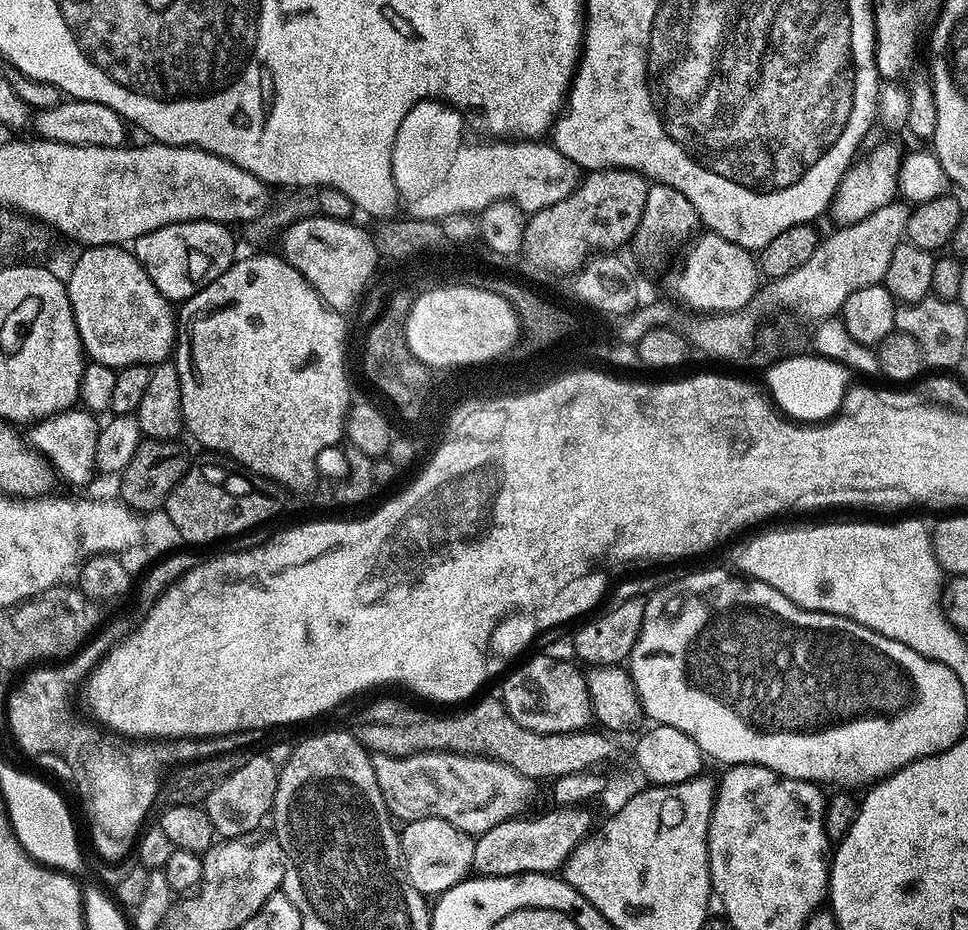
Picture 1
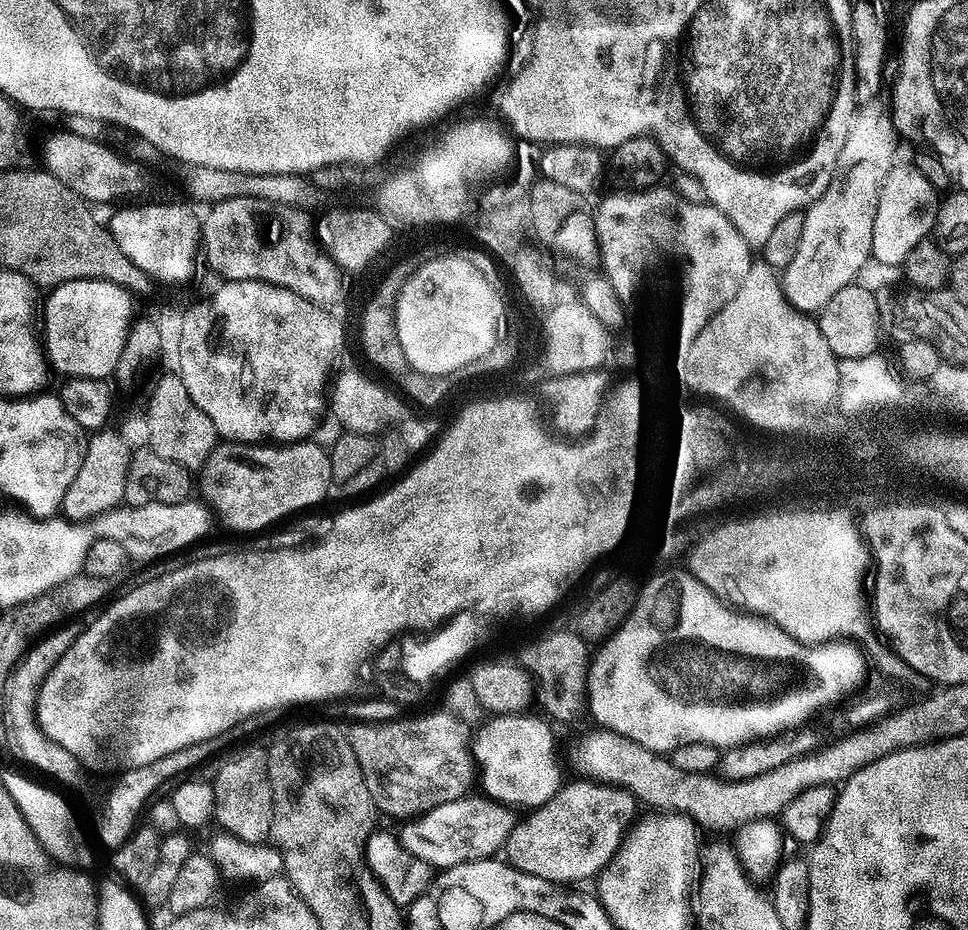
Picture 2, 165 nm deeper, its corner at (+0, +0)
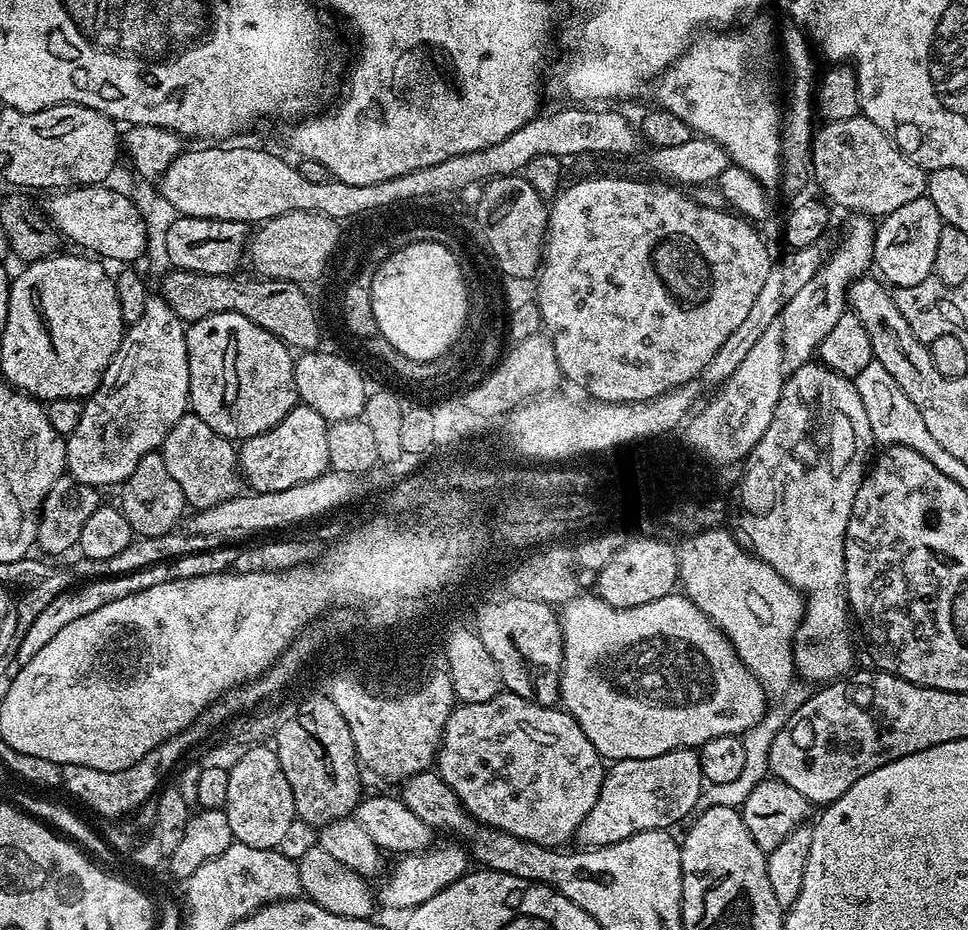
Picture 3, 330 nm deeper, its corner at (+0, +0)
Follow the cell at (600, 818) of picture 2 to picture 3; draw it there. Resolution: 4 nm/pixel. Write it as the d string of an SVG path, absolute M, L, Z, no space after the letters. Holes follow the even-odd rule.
M675 748L654 758L617 760L605 771L598 798L576 829L575 839L580 839L585 849L601 848L639 832L667 829L672 816L691 817L697 811L705 783L696 748Z

